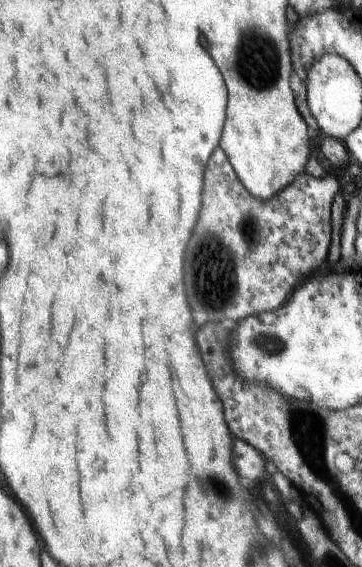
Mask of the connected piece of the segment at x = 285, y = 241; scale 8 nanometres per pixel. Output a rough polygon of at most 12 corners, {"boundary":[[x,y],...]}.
{"boundary":[[208,162],[184,264],[196,326],[276,310],[325,266],[332,175],[274,198]]}

